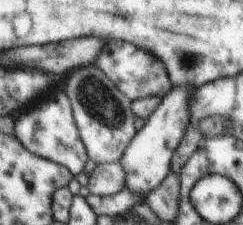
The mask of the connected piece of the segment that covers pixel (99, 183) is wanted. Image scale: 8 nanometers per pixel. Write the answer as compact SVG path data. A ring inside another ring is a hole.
M118 163L96 165L88 178L88 190L94 195L108 196L120 192L126 186L124 168Z

